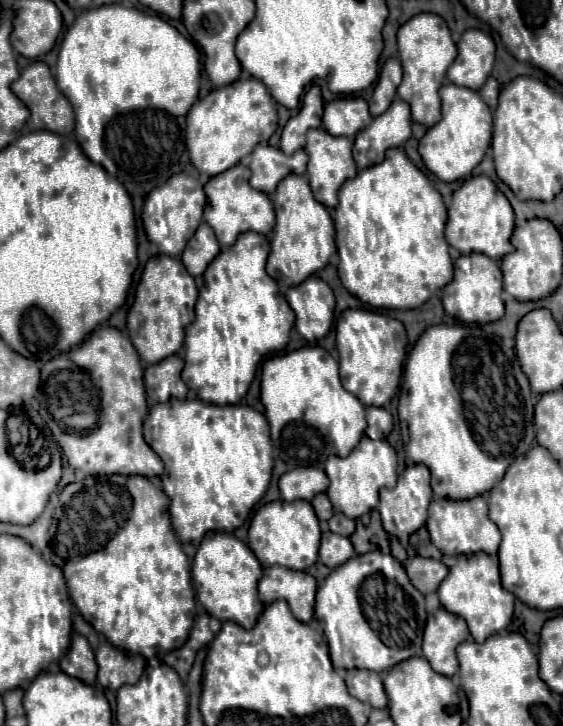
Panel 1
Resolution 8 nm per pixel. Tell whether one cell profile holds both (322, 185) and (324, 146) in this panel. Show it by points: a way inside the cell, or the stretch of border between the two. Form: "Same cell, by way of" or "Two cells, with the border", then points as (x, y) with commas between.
Same cell, by way of (319, 164)

